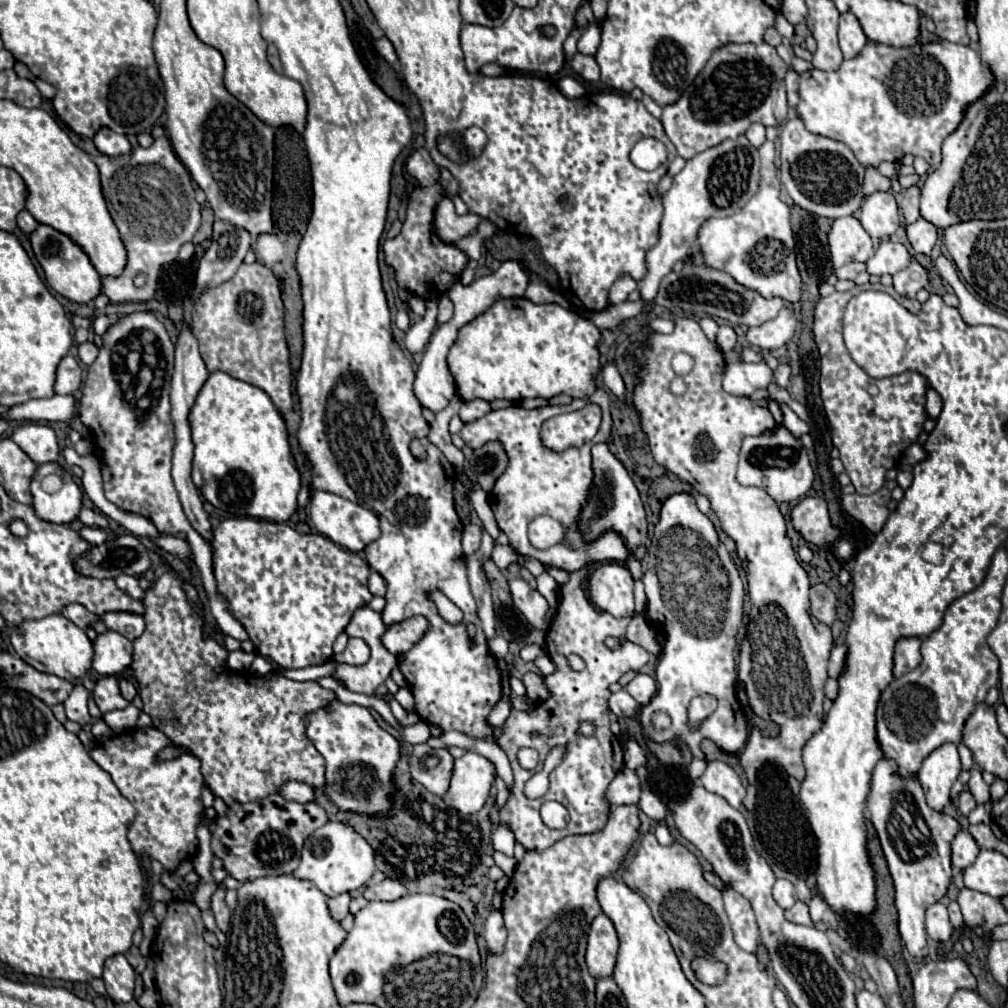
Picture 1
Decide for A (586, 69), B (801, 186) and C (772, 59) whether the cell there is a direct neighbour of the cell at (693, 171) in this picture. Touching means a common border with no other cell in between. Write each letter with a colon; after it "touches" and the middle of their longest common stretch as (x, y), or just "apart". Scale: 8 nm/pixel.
A: apart
B: apart
C: touches (714, 146)

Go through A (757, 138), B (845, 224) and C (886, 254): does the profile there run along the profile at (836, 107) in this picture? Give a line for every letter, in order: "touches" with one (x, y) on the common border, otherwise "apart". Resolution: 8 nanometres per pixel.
A: apart
B: apart
C: apart

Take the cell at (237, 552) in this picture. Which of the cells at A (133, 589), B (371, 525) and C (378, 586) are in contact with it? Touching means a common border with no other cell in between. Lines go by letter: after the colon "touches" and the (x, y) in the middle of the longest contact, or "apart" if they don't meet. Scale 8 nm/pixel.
A: apart
B: touches (336, 542)
C: touches (367, 586)

